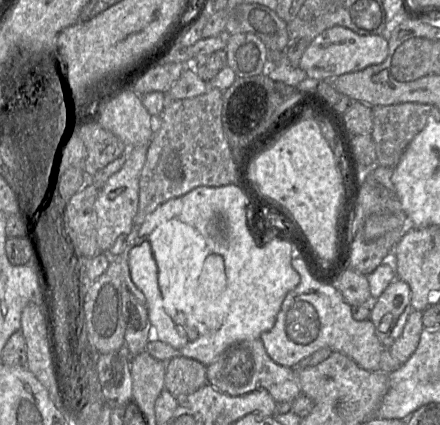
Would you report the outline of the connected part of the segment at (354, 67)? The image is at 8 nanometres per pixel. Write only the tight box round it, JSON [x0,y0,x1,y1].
[299,26,388,81]

